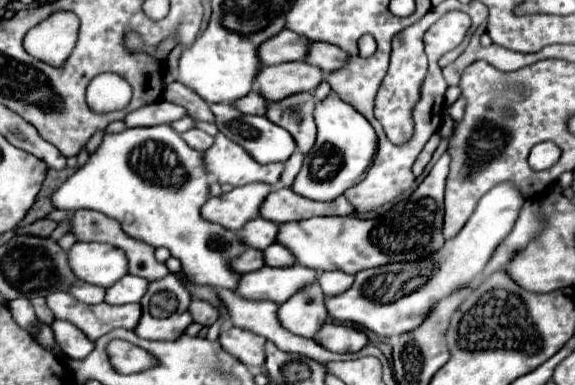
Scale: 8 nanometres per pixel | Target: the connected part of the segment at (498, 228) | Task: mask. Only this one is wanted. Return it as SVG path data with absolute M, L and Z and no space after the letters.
M508 181L496 185L480 199L464 229L454 239L446 241L444 247L432 257L414 263L390 263L356 273L350 289L340 295L326 297L326 309L330 317L366 327L368 331L382 337L402 335L416 329L442 297L450 295L454 289L470 285L470 281L482 275L482 269L492 257L494 249L512 231L522 205L524 195L518 191L518 187Z

